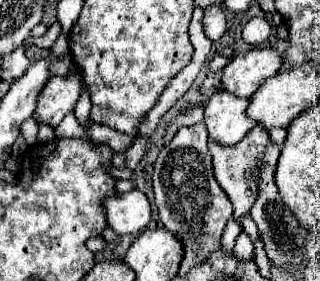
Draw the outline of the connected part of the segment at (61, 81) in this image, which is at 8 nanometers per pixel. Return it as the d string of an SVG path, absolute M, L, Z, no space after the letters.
M75 75L51 77L51 81L47 81L47 89L43 89L39 95L39 105L33 117L49 123L51 127L57 127L67 113L73 113L79 93L81 83Z

